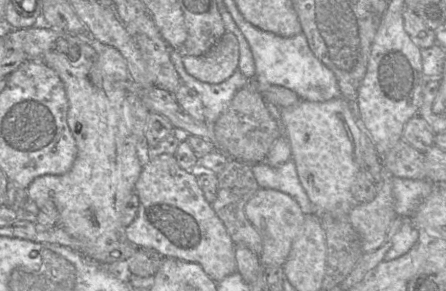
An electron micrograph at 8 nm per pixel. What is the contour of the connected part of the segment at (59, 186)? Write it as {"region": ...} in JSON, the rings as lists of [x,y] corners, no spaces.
{"region":[[[60,31],[59,37],[54,42],[56,43],[55,49],[47,52],[44,55],[44,62],[53,68],[63,81],[69,105],[67,123],[77,145],[77,155],[72,168],[67,173],[62,175],[40,176],[26,188],[28,197],[35,201],[38,206],[38,214],[34,217],[33,223],[44,227],[54,227],[59,224],[70,235],[88,244],[107,244],[107,242],[111,240],[117,240],[119,243],[121,243],[126,240],[124,236],[126,227],[134,220],[138,211],[139,199],[134,192],[135,184],[144,165],[151,159],[148,154],[149,145],[145,141],[144,136],[146,124],[143,124],[144,112],[140,108],[141,103],[137,103],[137,95],[118,88],[118,82],[128,81],[131,78],[127,61],[116,48],[104,45],[93,39],[90,35],[78,37],[63,31]]]}

